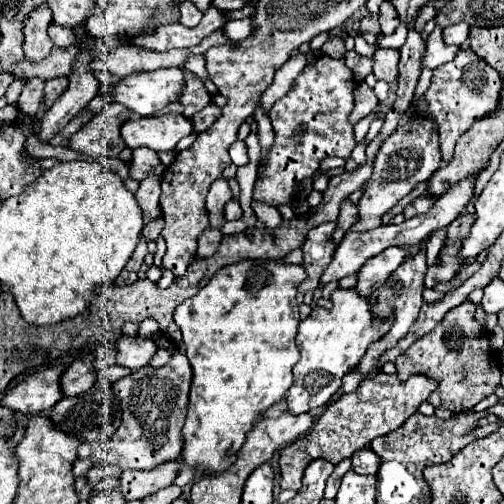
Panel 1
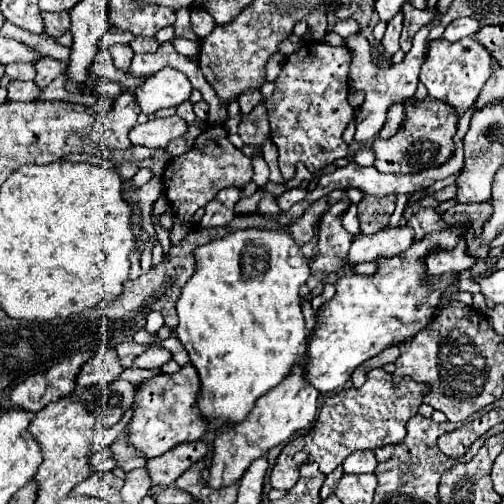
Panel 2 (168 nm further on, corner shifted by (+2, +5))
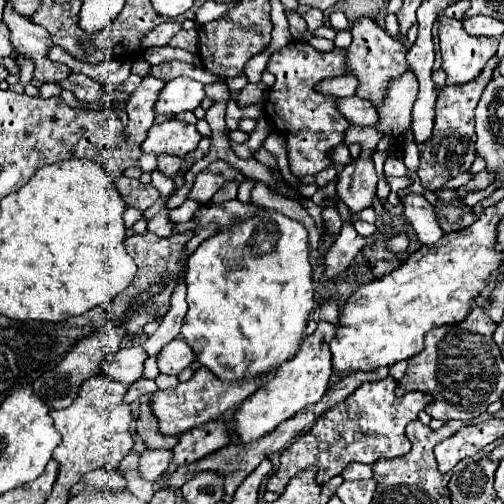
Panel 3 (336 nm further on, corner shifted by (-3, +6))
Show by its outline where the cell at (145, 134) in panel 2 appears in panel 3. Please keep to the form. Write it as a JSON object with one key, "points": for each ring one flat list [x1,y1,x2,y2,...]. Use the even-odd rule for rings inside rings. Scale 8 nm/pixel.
{"points":[[165,119,163,123,153,123,147,139,143,141,143,153,169,153,169,155,187,155,197,147,201,135,195,125,179,121,179,119]]}

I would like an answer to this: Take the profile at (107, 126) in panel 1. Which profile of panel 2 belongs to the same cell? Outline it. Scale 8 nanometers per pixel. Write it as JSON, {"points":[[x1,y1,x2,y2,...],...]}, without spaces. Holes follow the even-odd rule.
{"points":[[124,90,110,110,110,114,96,118,92,128,92,138,110,150,128,150,132,142,128,140,128,132,138,124,140,106,136,102,134,92]]}

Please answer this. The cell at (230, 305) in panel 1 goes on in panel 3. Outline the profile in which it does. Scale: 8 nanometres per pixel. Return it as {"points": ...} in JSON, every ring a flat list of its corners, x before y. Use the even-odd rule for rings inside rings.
{"points":[[263,213,221,229,217,235,205,239,187,259,185,283,189,311,181,327,185,343,193,347,199,363,225,383,253,381,253,377,277,369,293,359,301,347,301,339,305,341,305,327,315,307,311,273,307,229,299,221,281,213]]}

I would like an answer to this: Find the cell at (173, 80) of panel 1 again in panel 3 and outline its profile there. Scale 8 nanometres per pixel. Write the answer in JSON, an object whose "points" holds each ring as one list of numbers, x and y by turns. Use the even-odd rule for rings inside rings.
{"points":[[177,77,165,83,155,103,155,113,173,117,181,111,193,111,205,99,203,83,191,77]]}

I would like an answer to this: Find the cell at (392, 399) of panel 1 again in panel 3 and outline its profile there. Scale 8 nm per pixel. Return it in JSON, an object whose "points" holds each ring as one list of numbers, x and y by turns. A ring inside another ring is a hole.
{"points":[[387,377,373,383,363,383,353,395,343,403,325,411,313,425,311,431,299,435,291,447,281,453,281,465,277,473,269,479,267,489,273,493,283,493,289,479,301,473,309,465,319,467,319,483,327,483,331,477,339,475,347,463,375,463,379,457,401,457,409,453,411,443,405,437,405,427,417,419,417,413,431,401,427,393,409,391,403,397,395,395,395,379]]}

